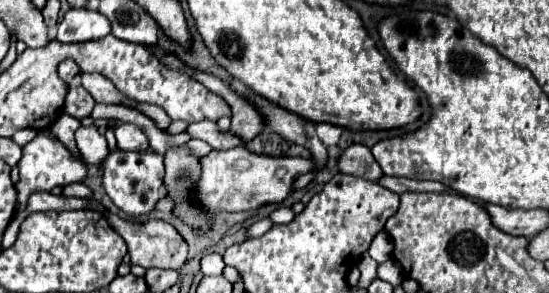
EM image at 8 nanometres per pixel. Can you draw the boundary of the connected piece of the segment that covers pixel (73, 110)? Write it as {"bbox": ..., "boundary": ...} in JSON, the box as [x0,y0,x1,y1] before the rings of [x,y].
{"bbox":[64,83,94,119],"boundary":[[[72,83],[68,87],[68,95],[66,95],[66,103],[64,103],[64,111],[76,119],[84,119],[90,115],[92,107],[94,107],[94,99],[86,93],[86,89],[82,89],[82,85]]]}

